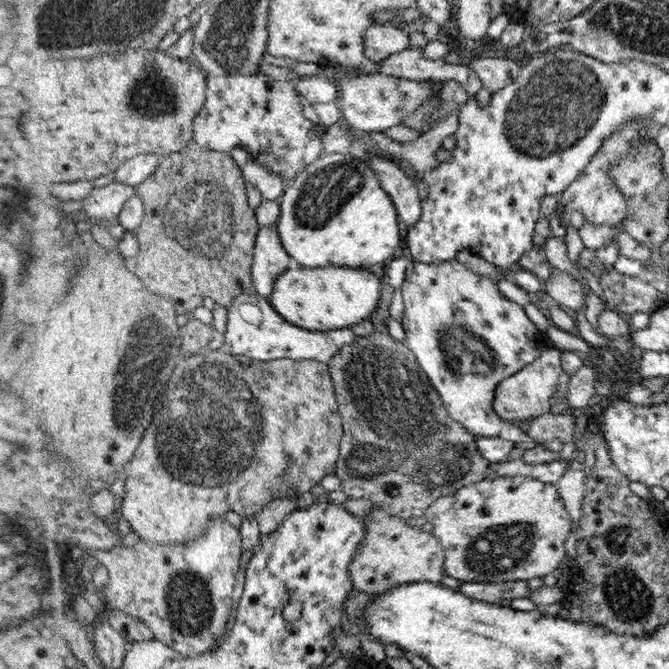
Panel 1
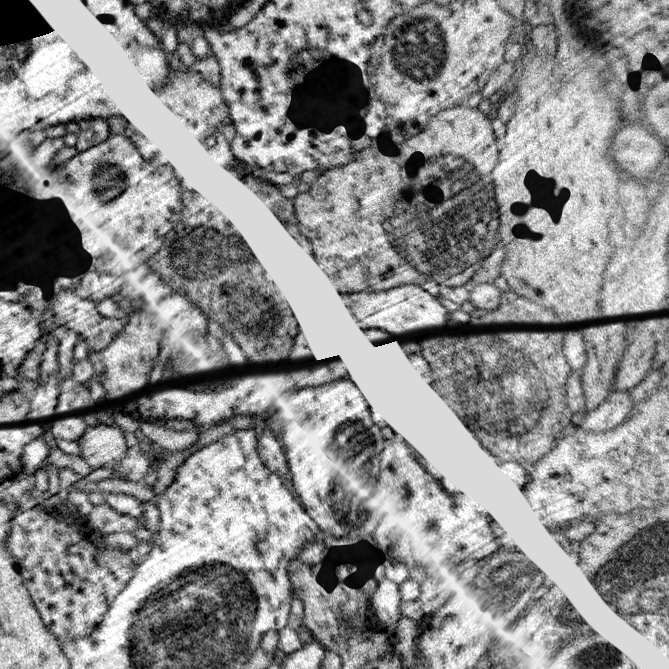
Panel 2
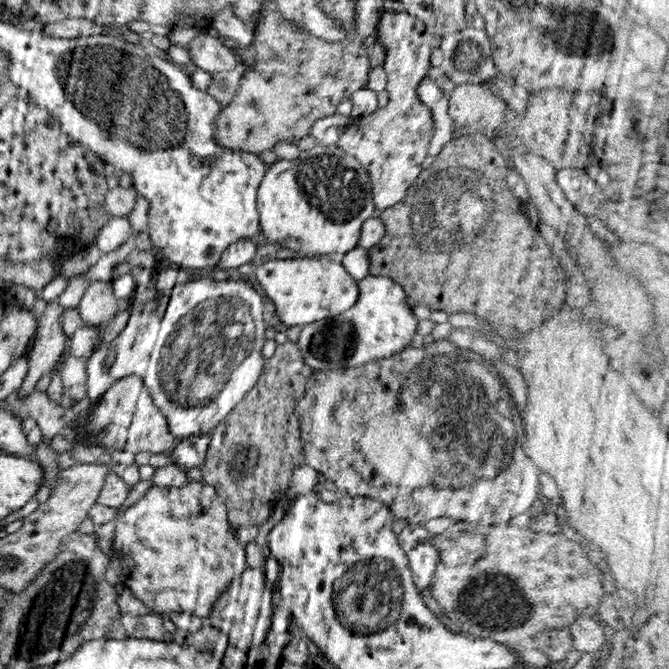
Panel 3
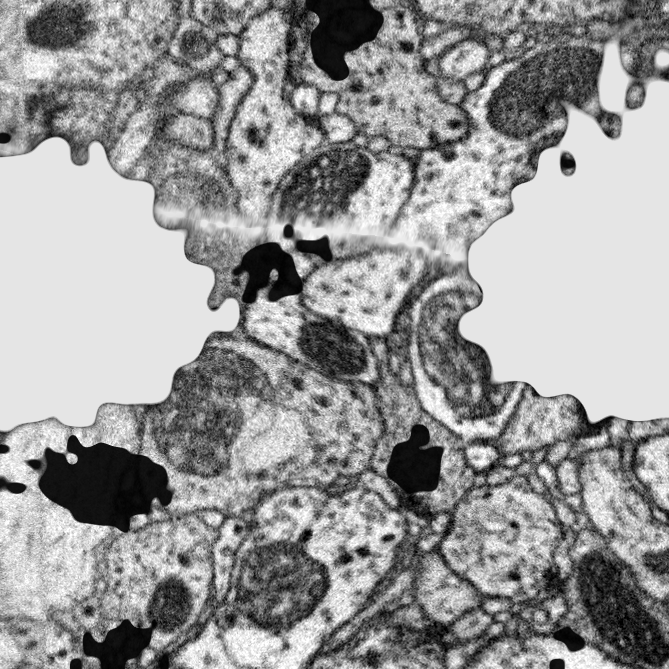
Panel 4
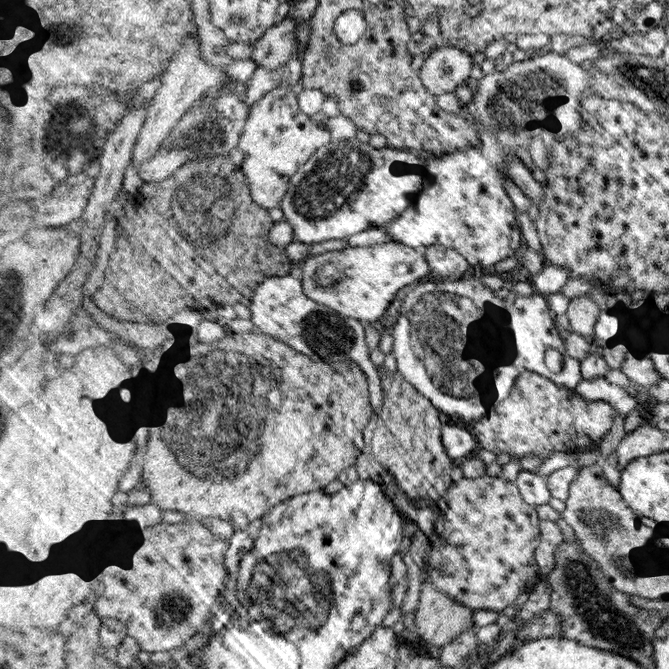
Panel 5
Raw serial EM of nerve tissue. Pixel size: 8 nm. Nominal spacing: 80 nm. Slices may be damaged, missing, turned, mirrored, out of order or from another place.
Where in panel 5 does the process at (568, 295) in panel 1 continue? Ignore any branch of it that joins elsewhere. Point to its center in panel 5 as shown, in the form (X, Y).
(582, 314)

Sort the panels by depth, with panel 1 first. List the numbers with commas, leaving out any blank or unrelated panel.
1, 2, 3, 4, 5

